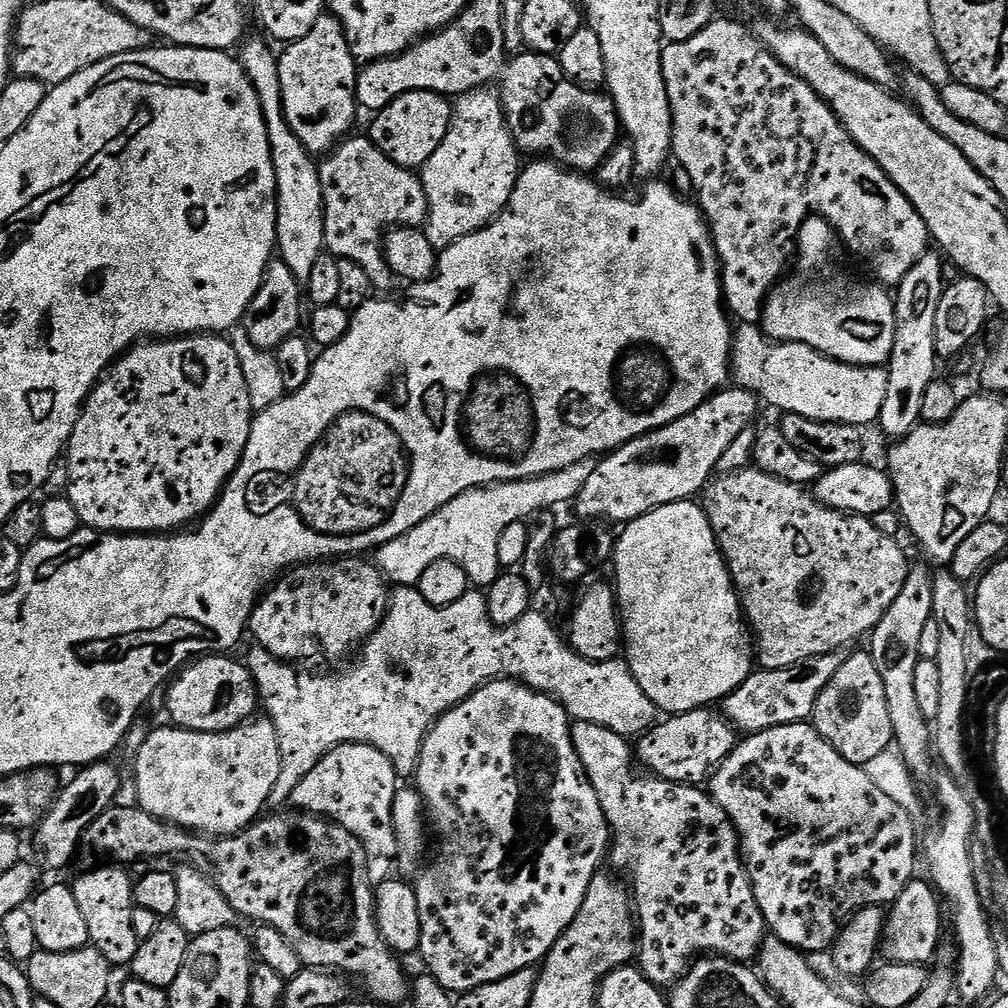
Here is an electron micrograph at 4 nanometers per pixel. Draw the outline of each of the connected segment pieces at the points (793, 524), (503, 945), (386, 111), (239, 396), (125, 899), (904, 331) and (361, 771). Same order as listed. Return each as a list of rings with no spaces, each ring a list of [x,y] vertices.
[[[749,466],[743,468],[741,472],[726,472],[717,475],[702,493],[702,507],[704,513],[708,515],[708,521],[716,535],[720,552],[724,555],[724,563],[727,564],[728,573],[732,576],[732,584],[736,587],[736,594],[740,598],[741,609],[750,625],[761,669],[785,668],[791,664],[802,662],[806,658],[814,658],[818,654],[847,649],[846,646],[851,640],[856,640],[859,636],[867,637],[872,629],[878,626],[882,614],[886,614],[886,610],[890,610],[890,602],[894,602],[894,598],[898,598],[898,594],[902,594],[902,586],[908,577],[910,561],[904,557],[904,552],[900,549],[901,541],[895,536],[882,534],[882,530],[878,530],[878,526],[874,526],[869,517],[854,516],[847,512],[835,512],[833,508],[828,508],[825,504],[819,504],[815,495],[799,484],[791,484],[760,468]]]
[[[501,678],[484,684],[461,704],[451,708],[433,724],[428,731],[428,737],[422,742],[414,773],[414,787],[424,799],[431,831],[433,828],[440,839],[440,853],[437,854],[436,861],[414,880],[418,898],[418,918],[422,926],[418,952],[419,955],[424,955],[424,964],[428,967],[425,969],[450,994],[472,992],[478,986],[493,984],[518,970],[539,965],[554,946],[554,942],[558,942],[558,938],[570,926],[570,922],[574,922],[582,906],[582,898],[586,898],[586,890],[590,890],[590,882],[603,865],[600,863],[603,860],[605,863],[609,855],[608,820],[602,814],[598,794],[594,794],[594,786],[588,780],[576,747],[572,744],[572,726],[573,721],[568,711],[554,697],[546,695],[545,692],[535,692],[519,680]]]
[[[411,92],[402,94],[390,102],[382,111],[371,117],[372,129],[366,132],[369,140],[390,158],[390,162],[398,162],[398,166],[419,170],[424,163],[442,146],[442,138],[452,125],[453,101],[446,96],[440,96],[436,92]]]
[[[181,334],[175,338],[156,338],[151,342],[141,342],[129,348],[128,351],[108,369],[100,383],[93,388],[92,393],[88,396],[88,401],[84,404],[83,410],[80,411],[80,417],[74,426],[74,434],[68,439],[68,447],[66,449],[66,459],[68,462],[68,490],[66,495],[68,501],[74,506],[74,510],[78,510],[78,518],[80,519],[81,525],[94,528],[97,532],[119,532],[121,534],[168,534],[173,530],[183,529],[185,526],[199,521],[201,517],[211,512],[213,504],[220,499],[220,493],[224,491],[225,484],[227,484],[230,477],[235,474],[236,467],[240,465],[240,459],[244,457],[246,442],[250,438],[253,419],[254,409],[250,402],[250,394],[248,393],[248,380],[242,378],[242,366],[238,362],[238,354],[234,350],[231,339],[225,338],[220,334]]]
[[[108,862],[105,868],[96,868],[93,872],[86,873],[77,878],[76,884],[71,885],[74,898],[78,898],[78,906],[82,909],[82,918],[86,918],[91,947],[97,948],[113,966],[131,965],[138,943],[132,925],[134,880],[133,877],[128,877],[124,868],[127,867]]]
[[[929,250],[923,258],[906,274],[895,289],[896,329],[894,330],[894,350],[887,362],[888,381],[886,382],[886,402],[878,421],[881,428],[891,438],[908,436],[921,423],[922,406],[926,402],[926,390],[930,382],[937,379],[936,364],[936,323],[938,322],[938,302],[946,287],[944,264],[941,253]]]
[[[339,744],[294,786],[290,804],[293,809],[327,818],[353,832],[368,849],[368,876],[373,885],[378,885],[397,871],[400,859],[392,817],[398,791],[396,780],[396,768],[382,750],[369,744]]]

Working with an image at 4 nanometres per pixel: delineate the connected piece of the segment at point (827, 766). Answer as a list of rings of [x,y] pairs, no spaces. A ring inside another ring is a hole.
[[[811,723],[774,726],[770,730],[745,735],[737,743],[736,749],[716,768],[710,781],[710,795],[718,802],[718,806],[722,806],[722,810],[726,810],[740,835],[740,854],[744,857],[744,868],[752,880],[754,896],[758,898],[767,931],[805,954],[827,953],[855,912],[864,908],[891,906],[898,894],[902,894],[902,890],[906,890],[906,886],[917,875],[917,824],[910,818],[910,814],[906,814],[906,810],[902,810],[902,806],[897,806],[891,798],[886,798],[886,794],[882,794],[882,790],[878,790],[878,786],[870,782],[861,765],[846,762],[846,758],[842,758],[842,754],[838,754],[838,750],[834,750],[834,746],[830,746],[830,742],[826,742],[826,738],[822,738],[822,734],[818,734]]]

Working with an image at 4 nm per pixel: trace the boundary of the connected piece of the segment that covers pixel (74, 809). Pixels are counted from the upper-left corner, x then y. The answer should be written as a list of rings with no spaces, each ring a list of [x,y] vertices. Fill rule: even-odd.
[[[111,759],[97,760],[79,769],[80,772],[68,785],[59,789],[58,795],[52,801],[51,808],[44,813],[40,823],[36,825],[32,836],[32,848],[37,852],[39,863],[45,869],[64,868],[76,856],[76,850],[85,839],[88,828],[106,809],[121,799],[120,768],[111,764]]]

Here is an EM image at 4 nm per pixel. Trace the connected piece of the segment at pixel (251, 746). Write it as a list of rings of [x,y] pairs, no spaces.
[[[253,718],[228,732],[191,732],[189,728],[167,727],[154,729],[136,752],[135,803],[159,820],[212,838],[243,832],[268,808],[268,799],[278,779],[280,751],[272,721]]]

